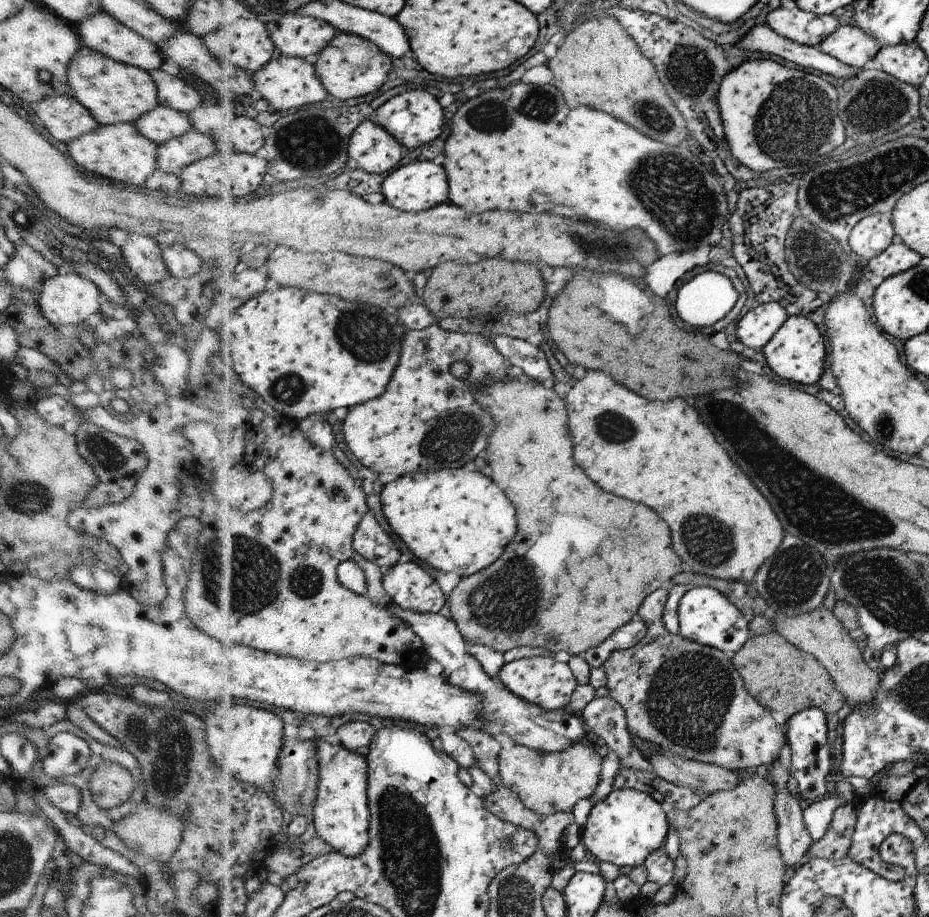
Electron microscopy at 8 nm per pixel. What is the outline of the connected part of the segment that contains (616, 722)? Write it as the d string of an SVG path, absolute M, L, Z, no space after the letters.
M594 697L581 712L582 720L590 725L590 732L606 742L606 750L614 751L619 758L619 771L653 772L653 764L643 757L627 728L622 705L612 697Z

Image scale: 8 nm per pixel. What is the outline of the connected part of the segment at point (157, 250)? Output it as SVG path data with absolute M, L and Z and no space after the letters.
M129 233L122 256L130 273L146 286L162 282L170 276L163 259L162 248L154 241L154 236Z

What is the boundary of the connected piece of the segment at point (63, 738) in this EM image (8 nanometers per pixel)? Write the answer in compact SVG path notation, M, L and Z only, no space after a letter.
M62 731L51 739L43 759L43 771L55 779L84 773L91 748L83 736Z

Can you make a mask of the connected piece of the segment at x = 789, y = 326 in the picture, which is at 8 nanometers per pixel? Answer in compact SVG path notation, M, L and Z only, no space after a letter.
M790 315L777 334L760 350L765 356L766 364L775 375L783 378L784 382L816 384L822 376L822 362L827 362L828 350L824 348L824 338L820 330L812 320L799 315Z

